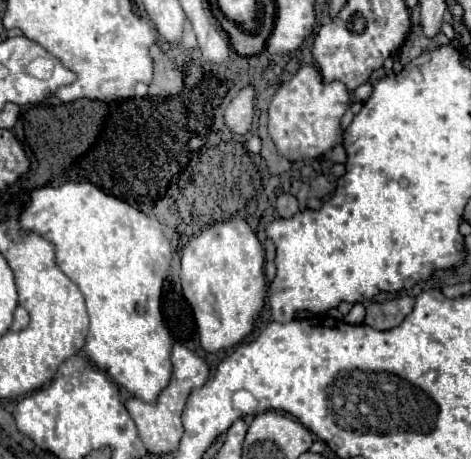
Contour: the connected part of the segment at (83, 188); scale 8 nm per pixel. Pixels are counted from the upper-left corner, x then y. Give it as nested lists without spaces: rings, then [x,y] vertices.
[[[64,182],[56,188],[34,188],[30,192],[28,208],[18,218],[18,226],[26,234],[36,232],[46,238],[54,246],[58,268],[82,290],[90,314],[90,332],[82,352],[132,396],[144,402],[154,402],[172,376],[172,336],[166,330],[160,312],[162,282],[170,268],[172,246],[162,234],[162,224],[148,218],[138,208],[108,196],[90,182]]]

